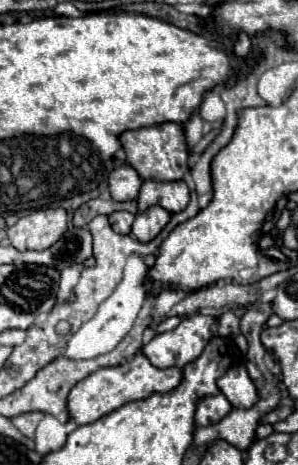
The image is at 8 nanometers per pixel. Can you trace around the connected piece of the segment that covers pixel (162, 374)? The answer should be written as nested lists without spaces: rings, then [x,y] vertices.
[[[137,353],[137,357],[133,361],[125,361],[117,367],[97,369],[85,381],[79,381],[69,393],[69,401],[67,401],[69,415],[77,425],[93,423],[131,401],[141,401],[145,397],[151,397],[153,393],[169,393],[179,383],[181,383],[181,369],[177,369],[177,367],[157,369],[149,363],[149,359],[143,353]]]

